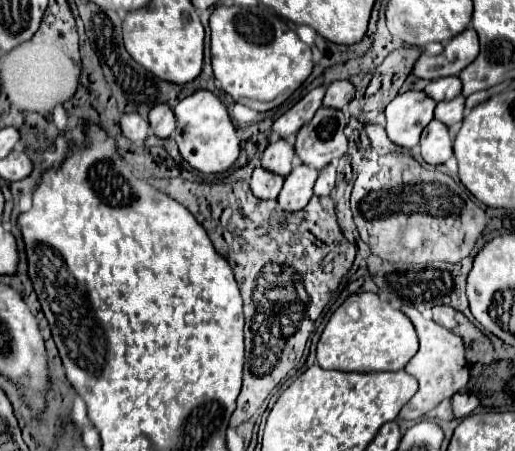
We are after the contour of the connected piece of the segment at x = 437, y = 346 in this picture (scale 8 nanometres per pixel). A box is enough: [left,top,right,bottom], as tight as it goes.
[399,304,469,420]

